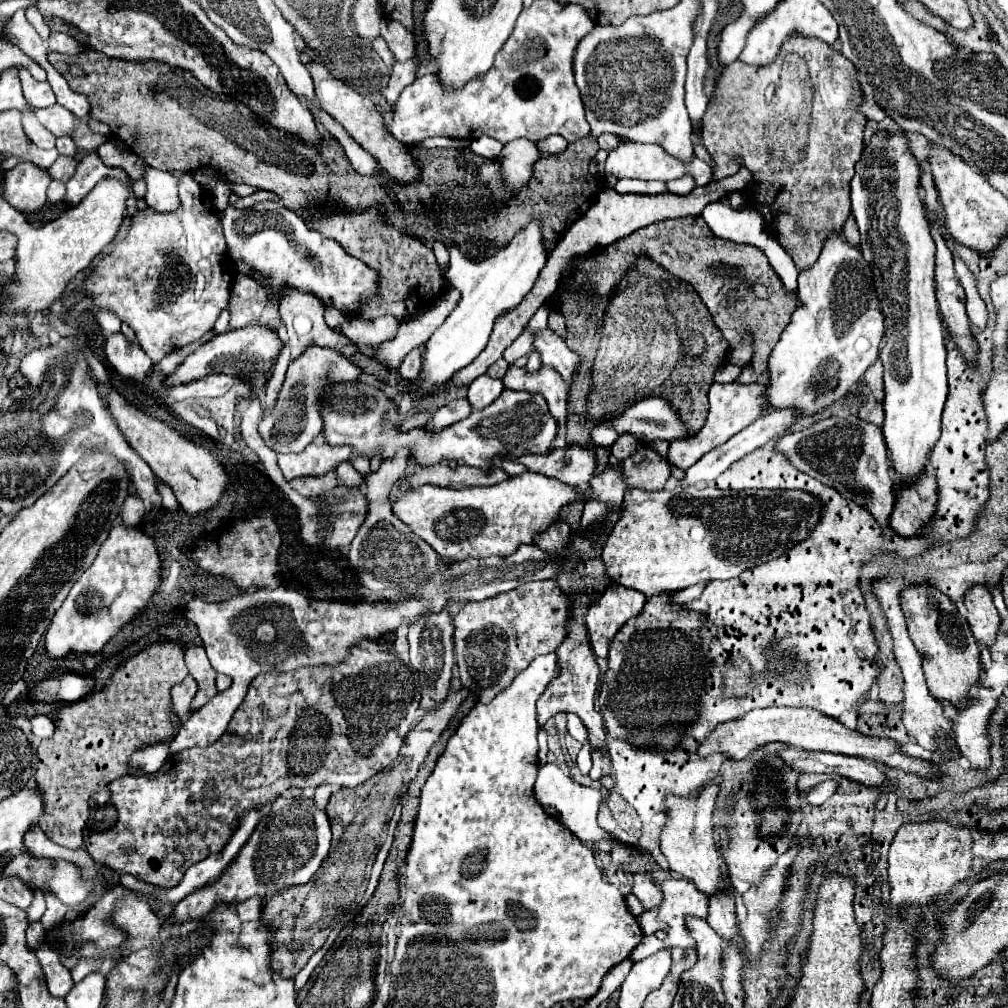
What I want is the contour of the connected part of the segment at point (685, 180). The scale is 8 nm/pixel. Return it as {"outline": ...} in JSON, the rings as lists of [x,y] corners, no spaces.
{"outline":[[[684,175],[680,179],[674,179],[674,181],[666,183],[666,185],[668,185],[668,191],[676,193],[676,195],[688,195],[692,189],[696,189],[696,183],[688,175]]]}

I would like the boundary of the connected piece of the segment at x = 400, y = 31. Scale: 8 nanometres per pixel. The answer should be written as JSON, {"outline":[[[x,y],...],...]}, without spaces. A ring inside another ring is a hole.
{"outline":[[[382,19],[382,33],[380,35],[384,37],[384,41],[388,43],[388,47],[392,49],[392,53],[396,55],[398,61],[406,61],[414,55],[414,37],[398,21]]]}

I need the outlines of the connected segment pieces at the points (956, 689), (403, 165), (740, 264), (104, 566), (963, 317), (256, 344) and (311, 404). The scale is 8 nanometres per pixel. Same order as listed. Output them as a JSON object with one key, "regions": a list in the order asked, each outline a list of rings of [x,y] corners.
{"regions":[[[[926,585],[906,587],[900,597],[908,621],[908,633],[922,655],[922,669],[932,697],[948,701],[956,707],[966,705],[972,699],[970,691],[974,685],[978,685],[982,673],[980,647],[966,617],[944,593]]],[[[312,61],[306,63],[306,69],[312,73],[312,81],[314,81],[314,93],[318,103],[322,105],[322,109],[332,115],[352,137],[358,145],[362,145],[368,153],[372,153],[382,169],[400,185],[408,185],[408,181],[416,181],[416,177],[420,177],[420,169],[416,169],[416,161],[412,161],[412,153],[408,153],[408,145],[400,145],[400,141],[396,141],[396,137],[392,137],[392,133],[388,133],[388,129],[384,129],[386,121],[384,121],[384,113],[376,113],[376,105],[370,97],[364,97],[360,93],[356,93],[352,87],[348,87],[344,81],[334,79],[326,65],[320,61]]],[[[700,215],[668,219],[638,229],[630,235],[630,239],[620,239],[616,245],[606,247],[592,259],[582,261],[574,273],[576,283],[590,283],[598,295],[610,295],[626,275],[626,269],[636,263],[640,253],[660,263],[674,277],[694,285],[700,299],[712,313],[714,323],[732,347],[736,347],[746,333],[752,333],[754,355],[750,367],[758,375],[768,375],[768,357],[778,343],[784,327],[788,325],[790,313],[800,305],[800,299],[796,293],[788,293],[784,289],[780,277],[768,263],[768,257],[762,249],[754,245],[740,245],[714,235]]],[[[124,523],[114,525],[108,539],[102,543],[94,563],[74,583],[74,587],[68,593],[62,607],[54,613],[52,623],[46,631],[46,653],[52,659],[62,659],[62,657],[68,657],[72,653],[74,655],[82,655],[82,653],[96,655],[96,653],[100,653],[104,649],[104,645],[124,625],[132,623],[134,617],[138,617],[146,609],[146,605],[150,603],[150,599],[158,591],[160,583],[162,583],[162,559],[158,555],[156,543],[148,535],[144,535],[140,525],[124,525]]],[[[932,225],[932,237],[934,237],[934,243],[936,243],[936,299],[938,299],[944,323],[946,323],[946,331],[956,341],[956,347],[960,349],[960,353],[964,353],[964,357],[968,357],[968,361],[972,361],[972,367],[976,367],[978,341],[976,341],[976,337],[972,337],[972,325],[970,325],[970,319],[968,319],[966,307],[964,307],[966,297],[964,297],[964,289],[962,289],[962,285],[960,285],[960,281],[954,273],[952,253],[946,247],[946,243],[944,243],[936,225]]],[[[246,325],[242,329],[226,331],[216,335],[212,341],[200,345],[192,355],[188,355],[184,363],[172,373],[168,385],[190,383],[192,379],[200,379],[206,373],[228,373],[228,375],[238,375],[242,381],[250,379],[250,389],[262,393],[268,379],[272,377],[272,367],[282,347],[284,347],[282,339],[268,325]]],[[[310,347],[304,355],[300,355],[294,363],[290,363],[286,371],[284,385],[278,395],[278,403],[272,411],[264,411],[264,417],[258,425],[260,435],[264,437],[266,445],[272,447],[276,453],[300,453],[322,433],[322,417],[316,395],[326,387],[326,383],[338,381],[356,381],[362,371],[352,365],[342,353],[334,349]]]]}

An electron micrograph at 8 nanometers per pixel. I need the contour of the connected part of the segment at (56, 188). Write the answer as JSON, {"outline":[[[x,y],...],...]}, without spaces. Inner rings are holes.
{"outline":[[[54,179],[48,187],[48,201],[50,203],[58,203],[58,201],[64,201],[64,193],[66,193],[66,185],[58,179]]]}

